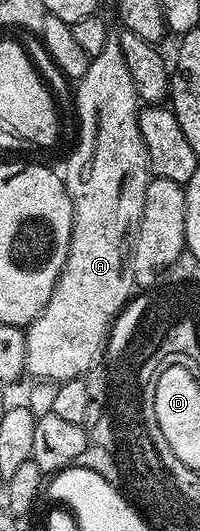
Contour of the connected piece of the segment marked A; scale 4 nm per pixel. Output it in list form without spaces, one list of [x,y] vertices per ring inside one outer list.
[[[109,30],[102,53],[91,56],[86,73],[75,84],[76,115],[80,118],[80,136],[76,148],[68,155],[68,164],[62,170],[64,187],[72,202],[72,232],[66,265],[50,293],[50,299],[35,321],[28,324],[26,337],[25,372],[36,381],[63,381],[79,379],[97,366],[105,352],[109,327],[127,306],[134,291],[130,274],[130,256],[136,229],[140,225],[146,189],[150,182],[148,154],[138,129],[138,100],[130,69],[122,58],[120,31]]]

